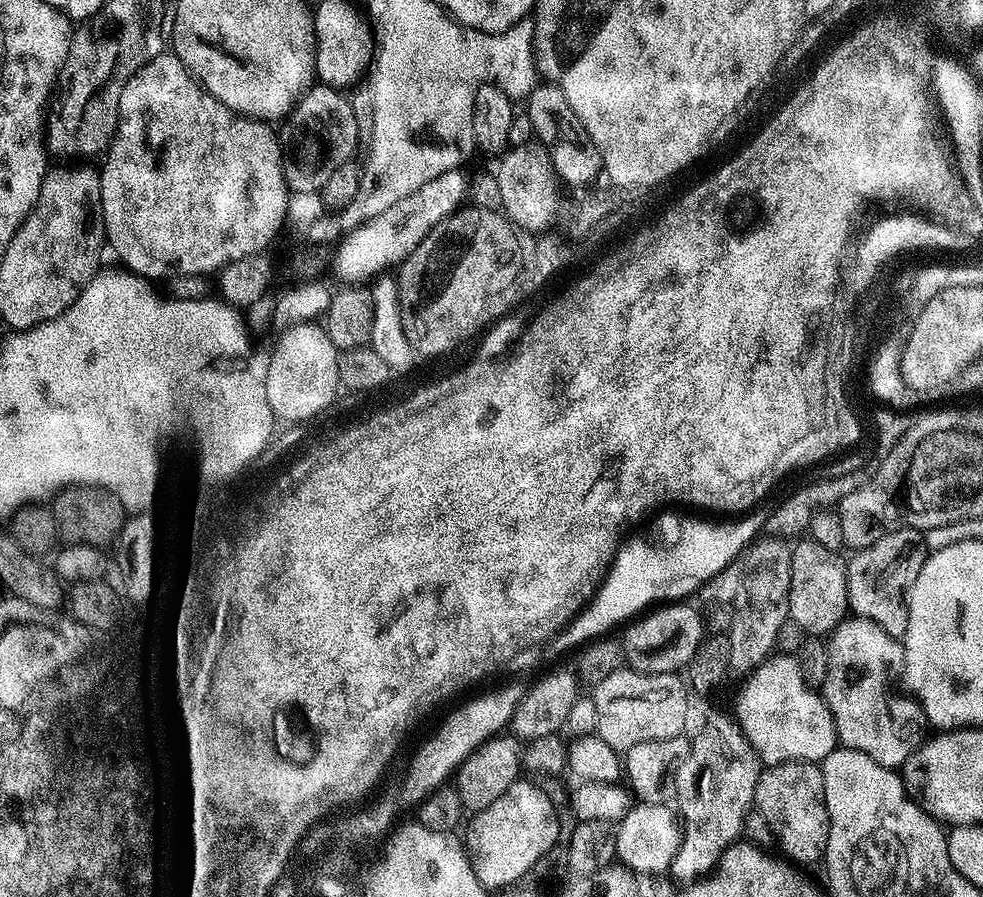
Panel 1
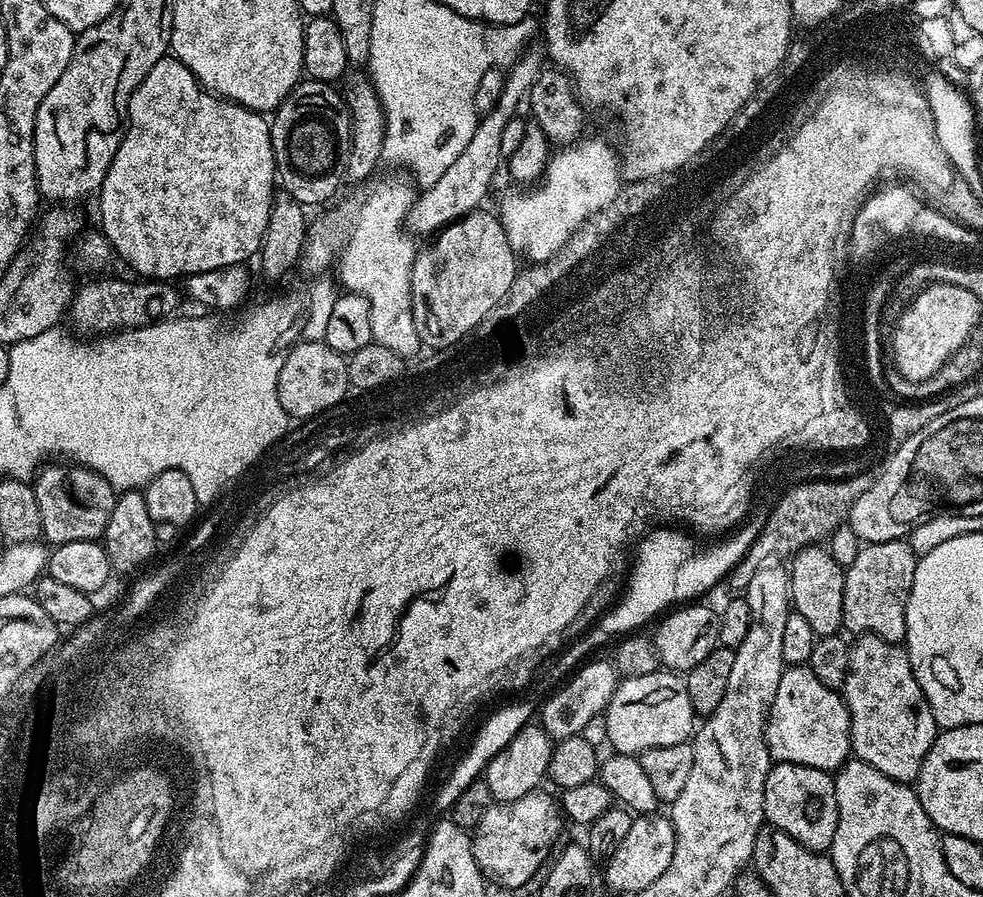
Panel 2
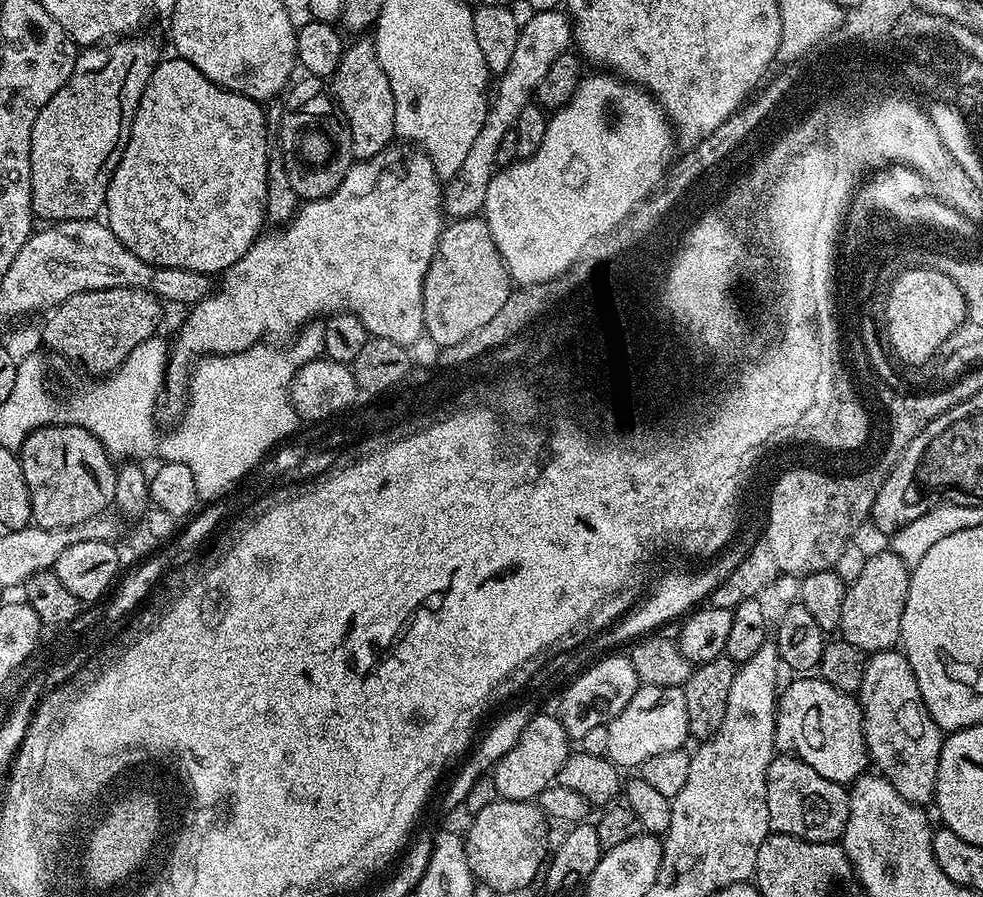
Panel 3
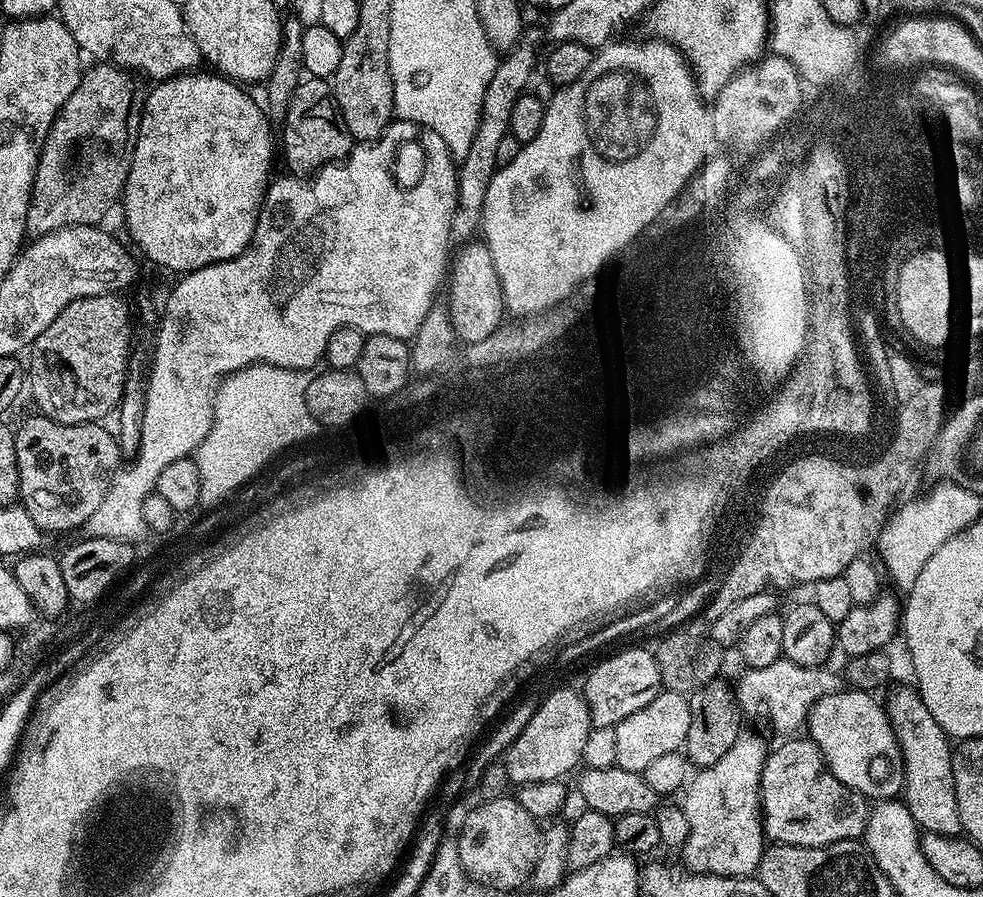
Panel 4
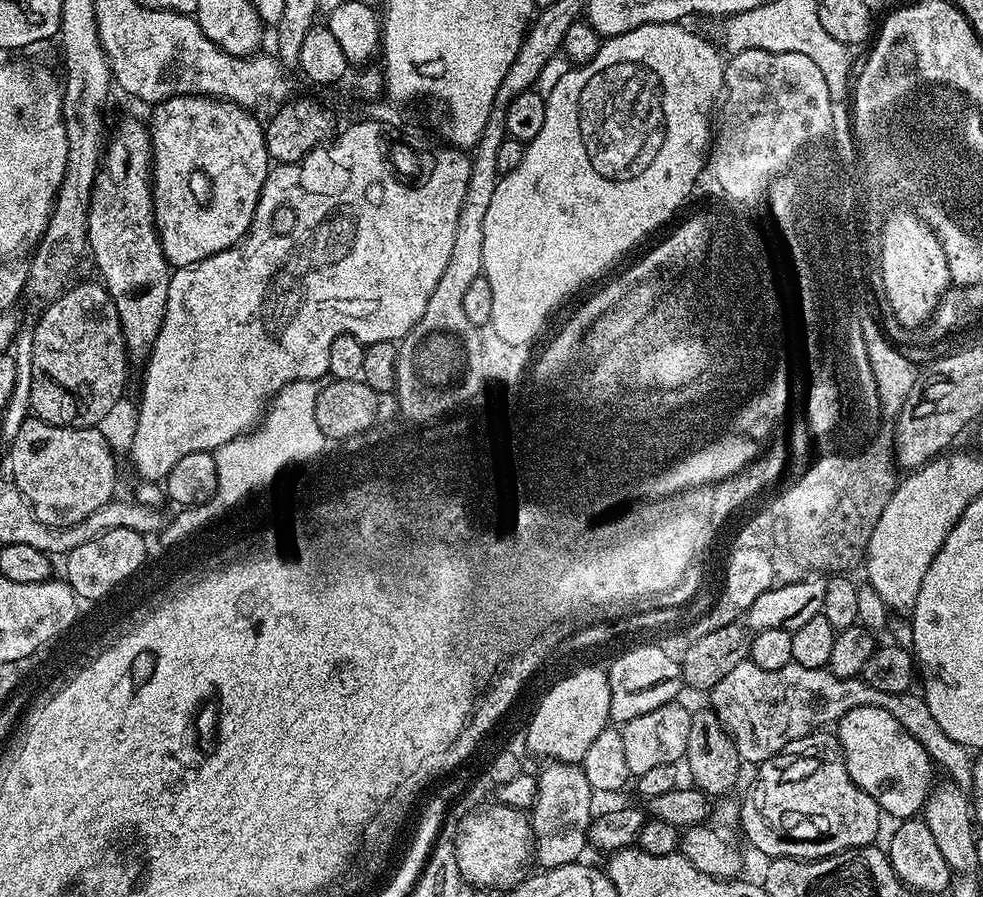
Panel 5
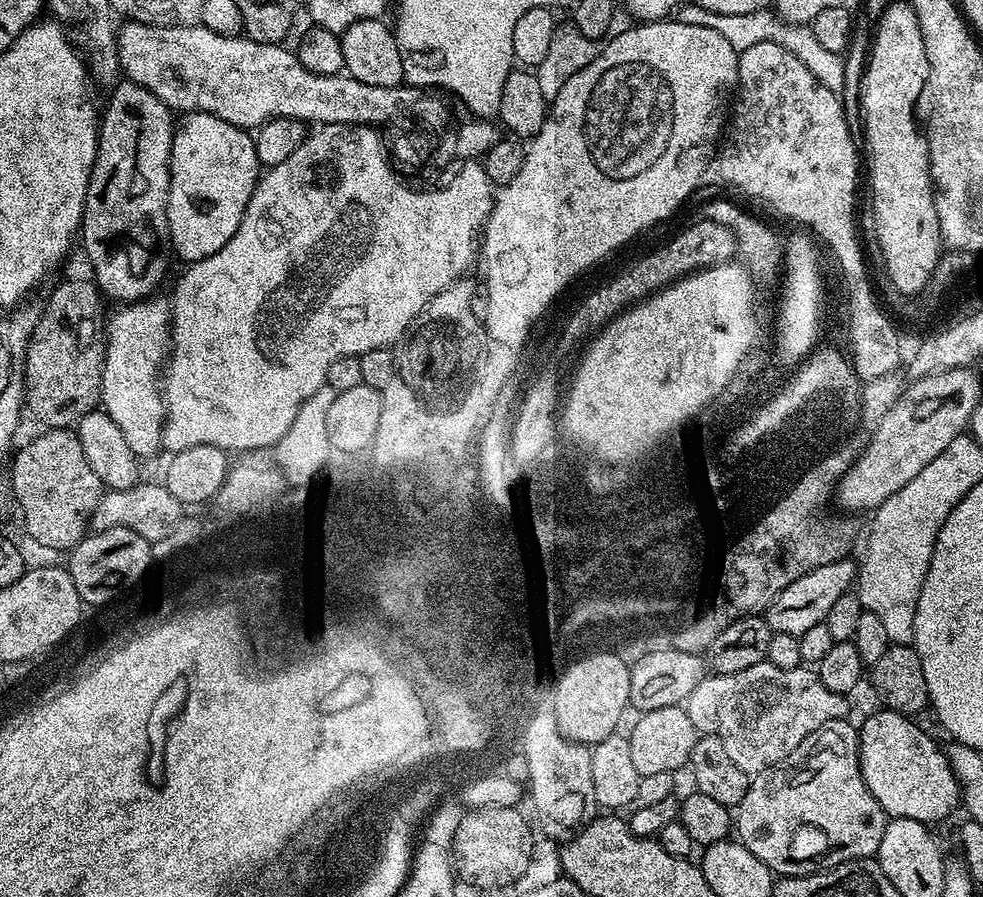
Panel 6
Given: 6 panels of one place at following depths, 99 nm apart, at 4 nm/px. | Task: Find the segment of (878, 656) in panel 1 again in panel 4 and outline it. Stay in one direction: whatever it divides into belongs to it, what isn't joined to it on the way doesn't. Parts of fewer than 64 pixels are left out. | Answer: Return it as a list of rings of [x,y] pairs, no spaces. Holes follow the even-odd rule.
[[[915,687],[894,689],[886,699],[886,713],[904,757],[902,800],[907,804],[916,827],[943,836],[960,836],[962,829],[952,773],[954,748],[949,736],[938,722],[934,722],[934,714],[926,710]]]

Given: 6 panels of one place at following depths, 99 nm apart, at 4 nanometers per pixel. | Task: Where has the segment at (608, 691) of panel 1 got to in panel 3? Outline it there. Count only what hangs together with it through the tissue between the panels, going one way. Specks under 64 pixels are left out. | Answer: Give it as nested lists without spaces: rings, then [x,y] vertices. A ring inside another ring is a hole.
[[[640,686],[625,708],[607,723],[606,730],[610,734],[610,739],[606,741],[607,759],[620,770],[639,769],[640,764],[646,762],[646,758],[654,758],[654,754],[666,754],[666,750],[684,748],[690,737],[683,687]]]

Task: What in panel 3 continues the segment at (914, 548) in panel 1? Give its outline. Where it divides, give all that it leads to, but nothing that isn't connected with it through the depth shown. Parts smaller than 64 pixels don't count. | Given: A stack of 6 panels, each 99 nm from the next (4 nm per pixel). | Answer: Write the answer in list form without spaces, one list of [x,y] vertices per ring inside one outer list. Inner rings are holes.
[[[891,550],[872,552],[862,574],[844,590],[839,639],[865,654],[887,652],[900,644],[902,614],[910,608],[910,568]]]

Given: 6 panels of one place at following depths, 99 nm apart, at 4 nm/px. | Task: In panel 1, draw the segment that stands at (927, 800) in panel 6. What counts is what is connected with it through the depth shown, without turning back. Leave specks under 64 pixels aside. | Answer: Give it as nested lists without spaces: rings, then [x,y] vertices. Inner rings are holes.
[[[773,654],[763,660],[757,668],[751,669],[743,680],[744,685],[736,696],[734,719],[756,752],[761,765],[819,762],[838,747],[834,718],[826,706],[823,695],[802,678],[800,661],[795,655]]]

